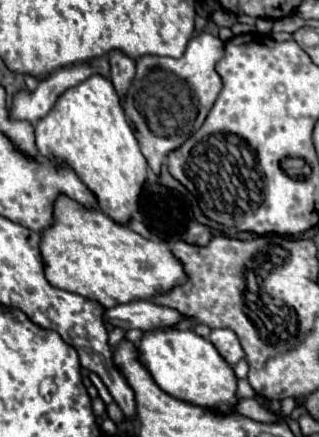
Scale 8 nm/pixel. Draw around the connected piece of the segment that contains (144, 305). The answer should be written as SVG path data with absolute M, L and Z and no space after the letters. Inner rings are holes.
M132 302L132 304L118 304L110 310L106 310L104 320L110 326L118 326L124 330L154 330L164 326L180 324L186 316L180 314L174 308L160 306L154 302Z

